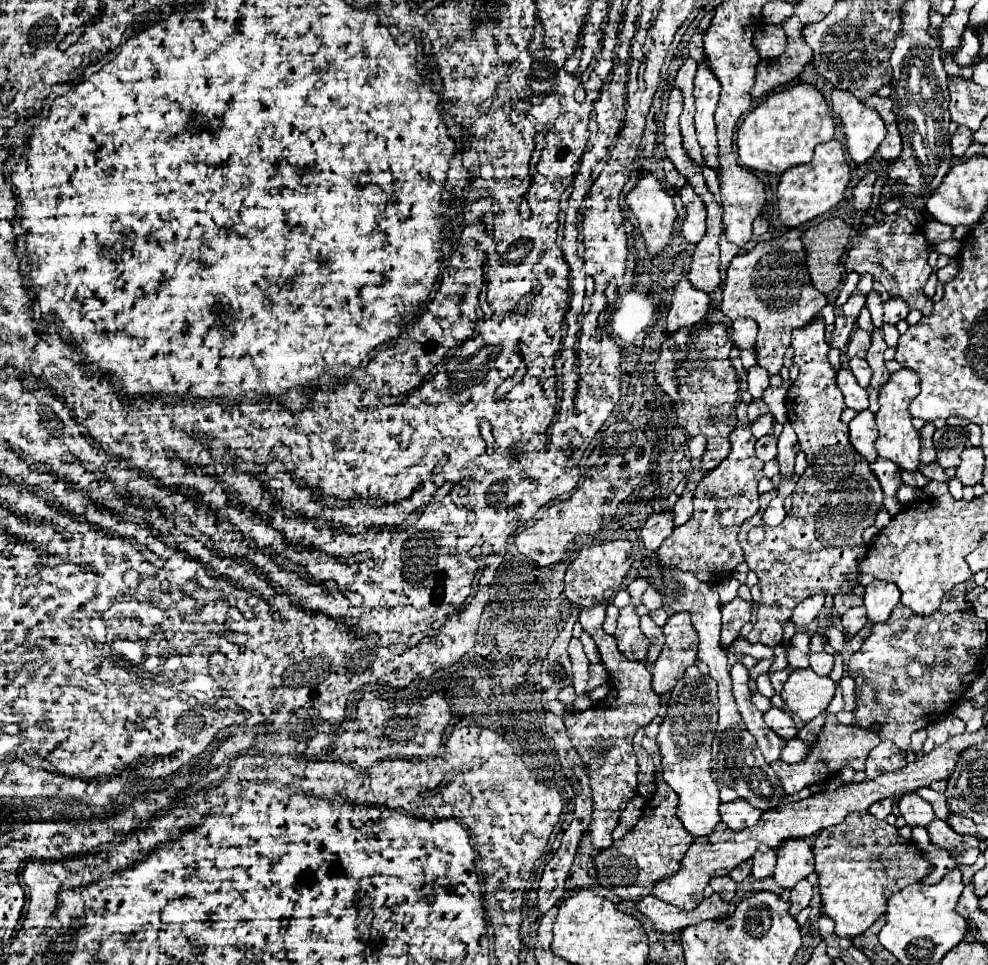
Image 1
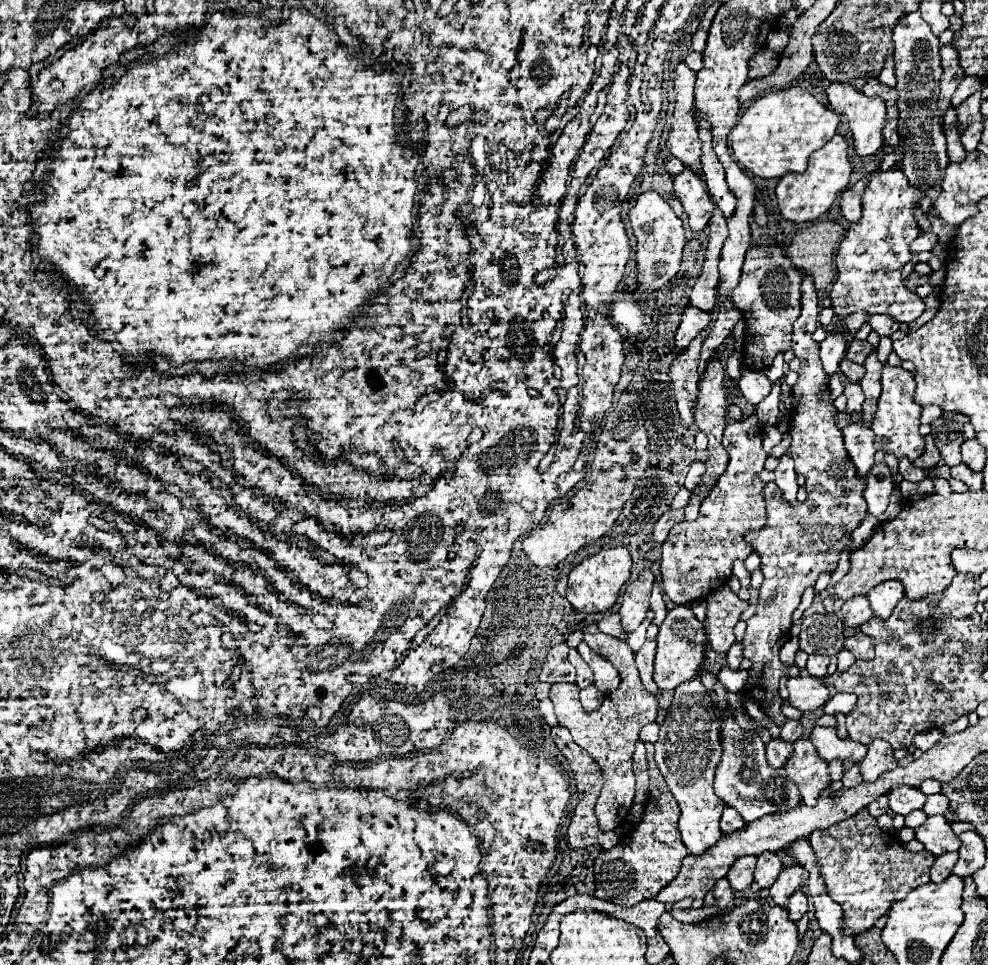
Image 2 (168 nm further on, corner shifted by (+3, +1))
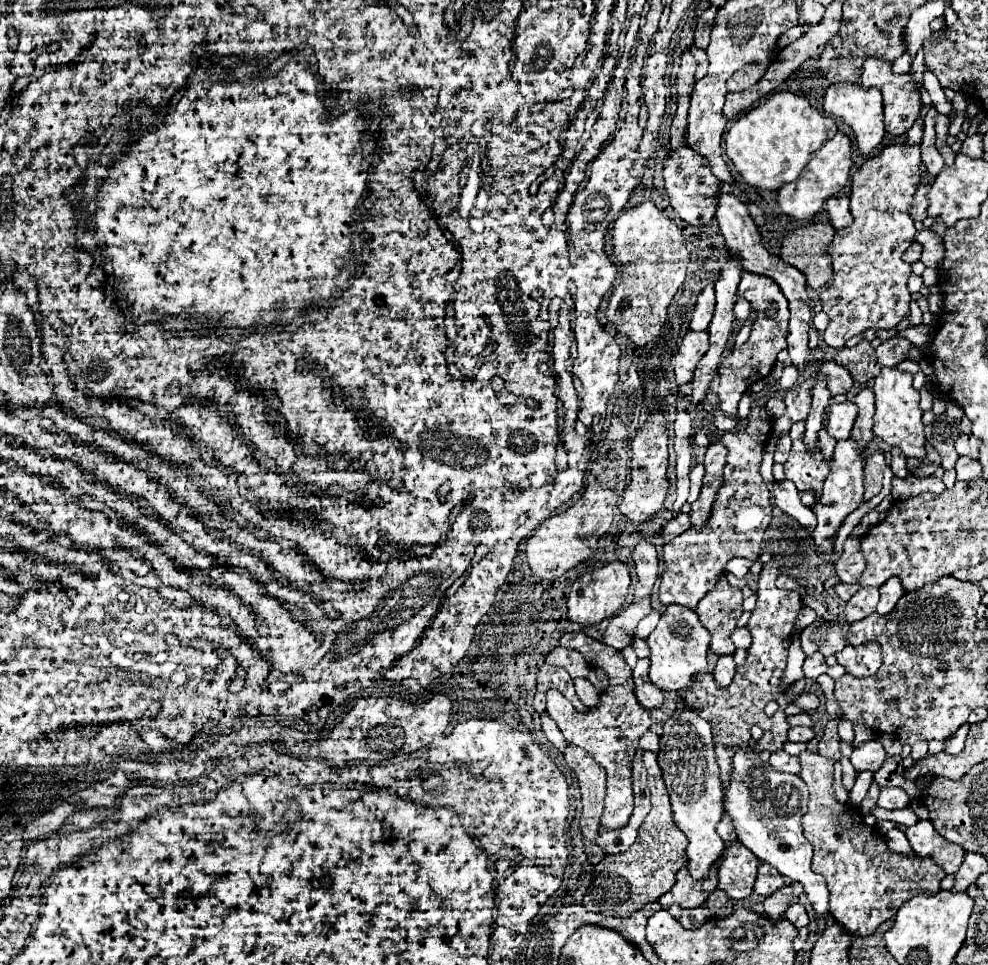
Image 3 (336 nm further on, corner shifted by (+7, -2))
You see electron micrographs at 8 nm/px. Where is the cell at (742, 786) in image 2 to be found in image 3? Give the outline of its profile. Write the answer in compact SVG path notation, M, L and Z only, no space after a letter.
M738 751L734 755L734 771L732 781L726 787L724 807L734 821L738 841L744 843L762 863L768 863L792 881L802 883L814 911L820 917L828 917L826 881L810 869L812 845L802 833L802 817L808 811L806 783L798 775L774 771L768 763L760 761L754 751Z

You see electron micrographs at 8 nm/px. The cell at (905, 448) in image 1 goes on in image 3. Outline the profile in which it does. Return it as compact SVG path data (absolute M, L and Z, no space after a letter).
M884 367L872 385L876 399L876 415L874 415L874 435L884 439L892 447L900 447L906 457L922 459L924 453L924 423L920 411L920 393L912 387L912 373L904 373L900 369Z

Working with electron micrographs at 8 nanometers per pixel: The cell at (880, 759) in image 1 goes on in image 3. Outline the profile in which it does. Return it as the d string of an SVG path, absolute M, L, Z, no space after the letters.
M866 741L858 747L854 747L854 753L850 757L854 769L858 773L862 771L878 771L886 759L886 751L878 741Z

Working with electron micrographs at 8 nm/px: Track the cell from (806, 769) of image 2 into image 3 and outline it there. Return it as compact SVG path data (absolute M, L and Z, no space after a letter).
M800 753L800 777L810 789L808 813L804 815L804 837L814 847L812 871L826 877L830 891L830 913L850 935L872 935L884 921L894 919L902 903L918 893L936 895L946 871L928 857L904 855L890 851L886 837L868 827L862 815L850 805L840 805L834 799L834 759L820 753Z

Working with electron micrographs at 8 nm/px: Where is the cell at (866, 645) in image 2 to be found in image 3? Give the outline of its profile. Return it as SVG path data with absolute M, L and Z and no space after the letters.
M864 643L864 645L846 645L842 651L836 653L838 663L846 669L846 673L856 677L870 677L882 665L882 649L878 643Z

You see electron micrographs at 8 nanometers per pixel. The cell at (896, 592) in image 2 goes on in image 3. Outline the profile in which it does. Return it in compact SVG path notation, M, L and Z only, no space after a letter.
M890 577L882 587L880 587L880 603L878 603L878 615L886 615L894 609L896 601L902 597L904 589L900 585L898 577Z

